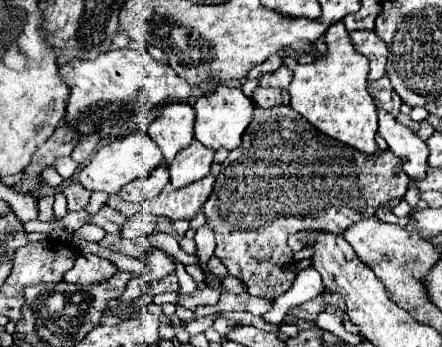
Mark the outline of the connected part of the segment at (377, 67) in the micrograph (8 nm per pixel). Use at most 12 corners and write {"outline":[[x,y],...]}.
{"outline":[[352,31],[354,49],[370,61],[370,81],[386,75],[388,49],[374,31]]}

